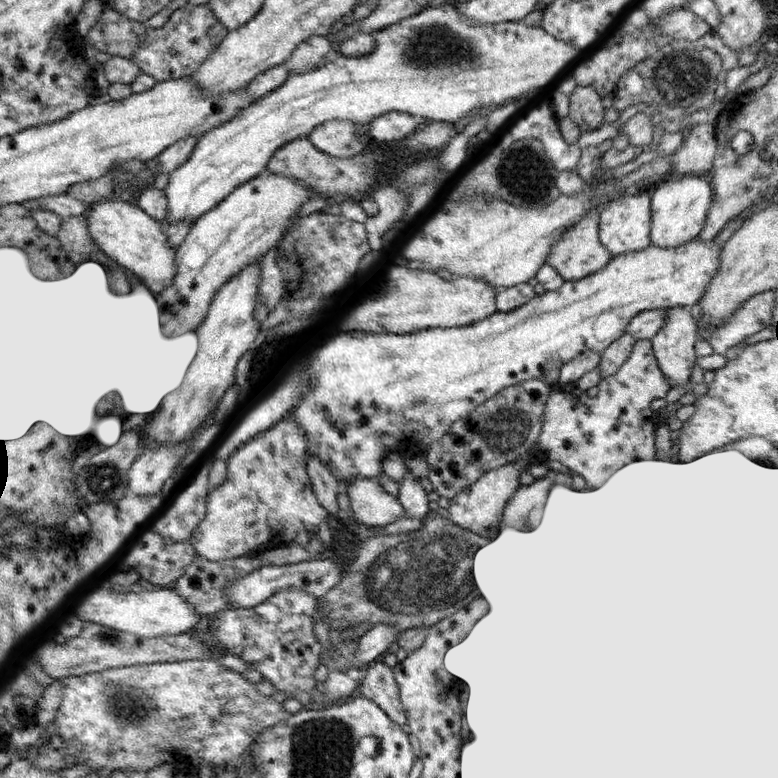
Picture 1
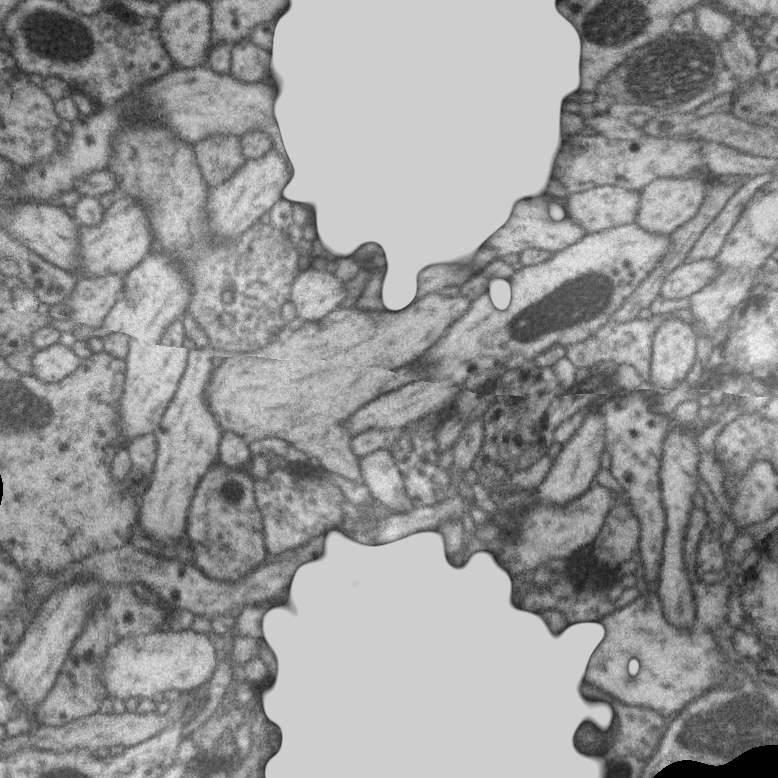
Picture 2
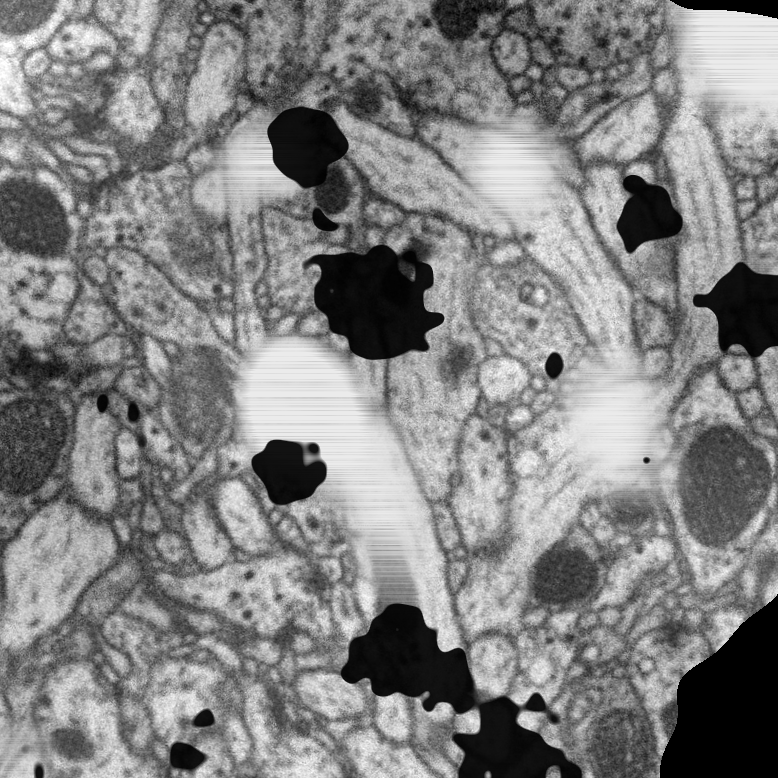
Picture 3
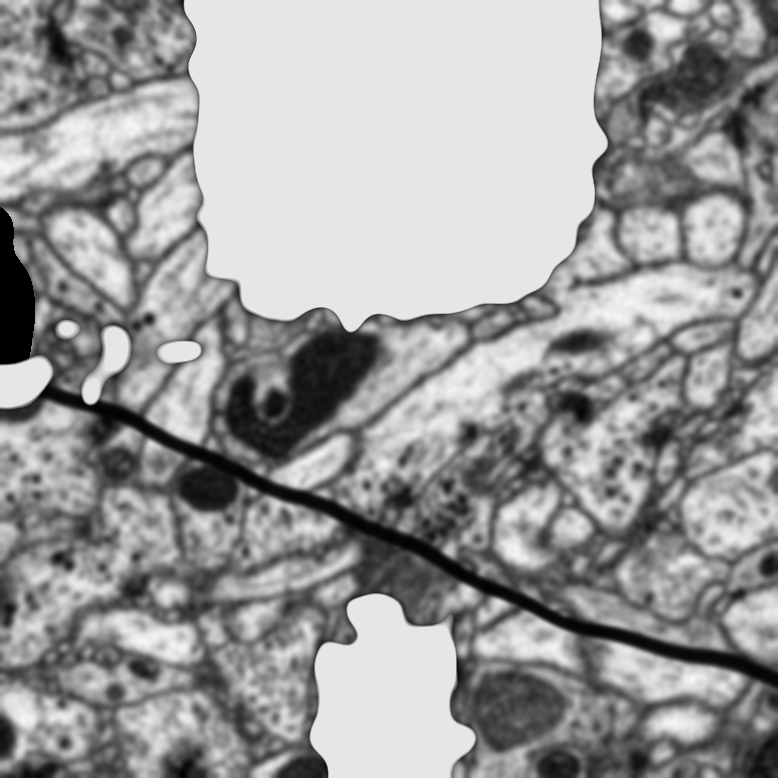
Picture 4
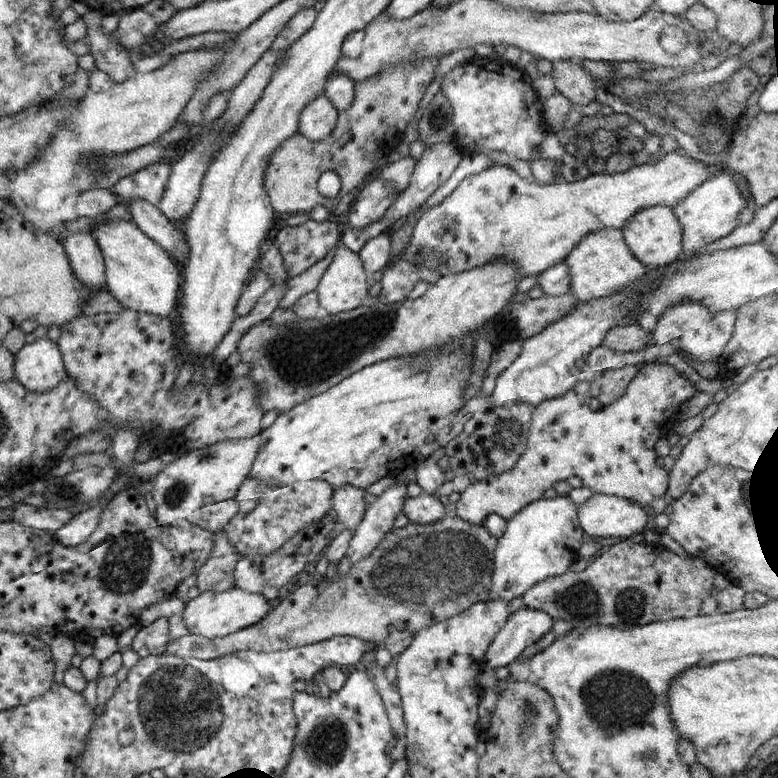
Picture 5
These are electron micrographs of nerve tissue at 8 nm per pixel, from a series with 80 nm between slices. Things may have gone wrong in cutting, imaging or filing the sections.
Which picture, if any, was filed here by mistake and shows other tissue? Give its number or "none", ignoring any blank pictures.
none

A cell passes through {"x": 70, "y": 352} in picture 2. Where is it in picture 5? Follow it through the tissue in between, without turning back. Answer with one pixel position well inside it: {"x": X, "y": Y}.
{"x": 38, "y": 366}

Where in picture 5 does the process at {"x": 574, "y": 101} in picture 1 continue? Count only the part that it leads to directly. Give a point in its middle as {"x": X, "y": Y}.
{"x": 571, "y": 79}

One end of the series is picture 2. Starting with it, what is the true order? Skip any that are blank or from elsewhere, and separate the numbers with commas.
2, 3, 4, 1, 5

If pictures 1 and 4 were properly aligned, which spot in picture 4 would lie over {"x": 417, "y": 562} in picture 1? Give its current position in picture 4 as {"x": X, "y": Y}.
{"x": 410, "y": 574}

